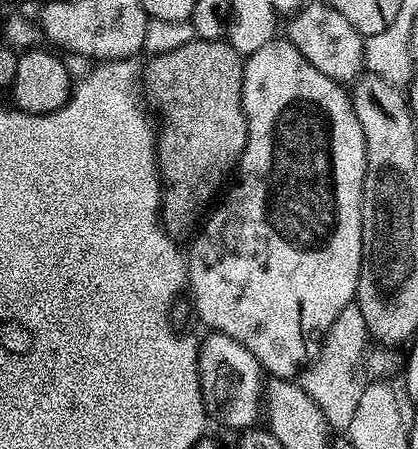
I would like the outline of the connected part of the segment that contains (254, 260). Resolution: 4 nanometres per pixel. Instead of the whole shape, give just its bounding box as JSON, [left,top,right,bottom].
[187,38,367,378]

